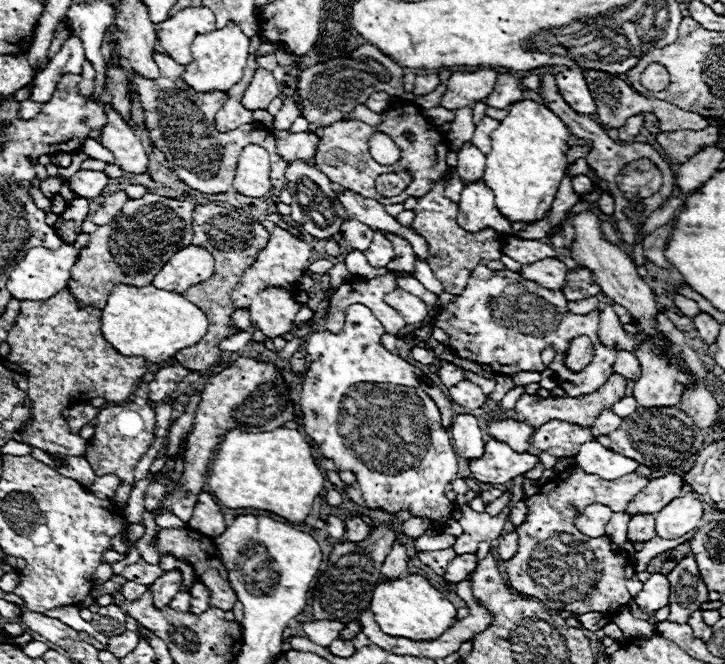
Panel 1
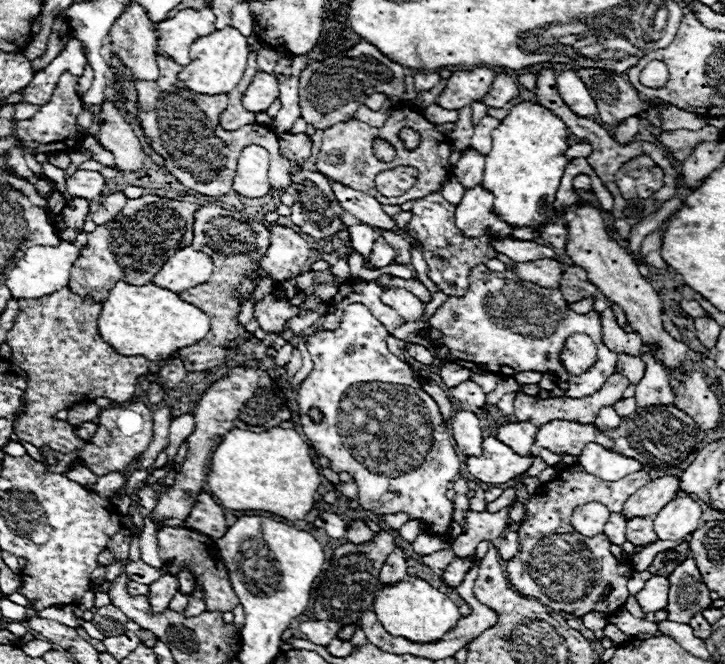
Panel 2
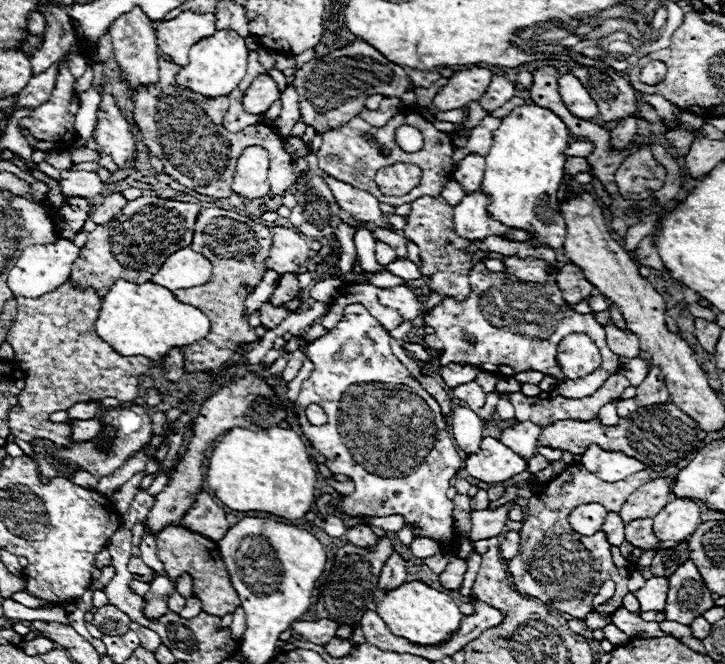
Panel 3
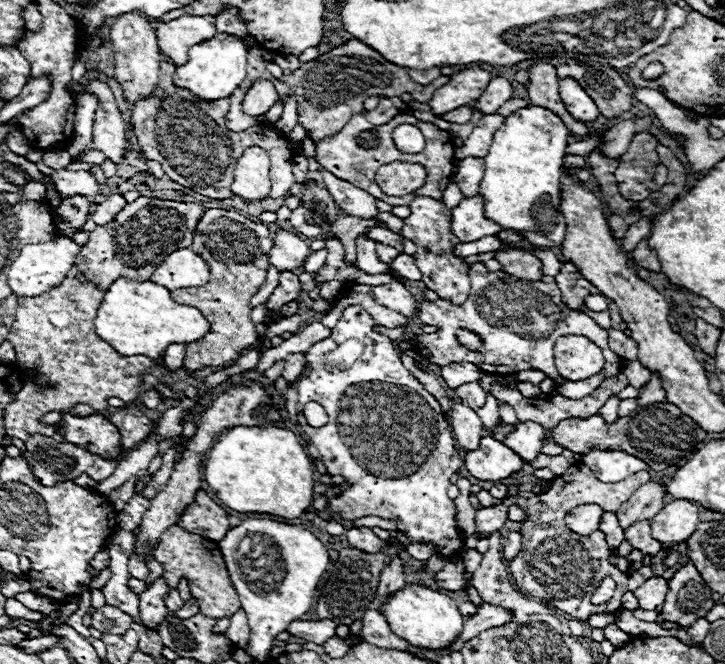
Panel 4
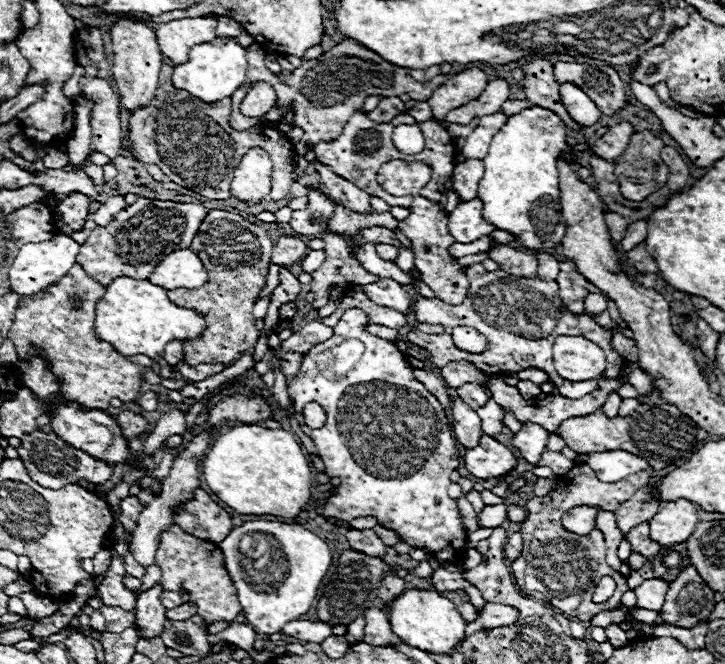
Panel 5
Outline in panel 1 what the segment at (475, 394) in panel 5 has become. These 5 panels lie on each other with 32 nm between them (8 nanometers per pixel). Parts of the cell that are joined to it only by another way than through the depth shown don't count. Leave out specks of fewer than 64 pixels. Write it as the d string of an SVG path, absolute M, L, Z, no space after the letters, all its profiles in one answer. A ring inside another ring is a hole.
M462 380L460 384L448 388L448 396L456 404L460 404L466 412L482 408L486 402L486 394L480 390L480 386L476 386L474 382L468 382L468 380Z

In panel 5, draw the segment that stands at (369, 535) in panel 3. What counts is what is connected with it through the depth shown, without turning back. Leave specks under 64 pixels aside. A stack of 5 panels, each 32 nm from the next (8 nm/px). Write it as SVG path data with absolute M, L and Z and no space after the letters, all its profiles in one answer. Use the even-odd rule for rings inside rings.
M350 528L346 532L346 538L348 538L348 542L354 550L360 550L368 556L386 558L386 554L388 554L388 546L372 530L354 530L354 528Z

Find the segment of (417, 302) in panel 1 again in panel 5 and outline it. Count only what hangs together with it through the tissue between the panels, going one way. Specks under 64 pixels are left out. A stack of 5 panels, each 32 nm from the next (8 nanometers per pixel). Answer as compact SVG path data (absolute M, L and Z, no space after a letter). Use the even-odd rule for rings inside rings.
M382 278L374 284L366 284L366 286L362 286L362 290L368 298L372 298L372 302L390 306L394 310L400 310L402 314L408 314L412 308L410 294L392 278Z

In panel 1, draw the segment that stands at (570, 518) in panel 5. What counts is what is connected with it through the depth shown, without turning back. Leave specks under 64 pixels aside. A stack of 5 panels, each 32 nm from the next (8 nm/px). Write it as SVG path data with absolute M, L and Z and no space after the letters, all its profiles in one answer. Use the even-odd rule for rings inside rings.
M590 504L584 508L584 512L576 510L574 524L582 534L588 534L590 538L604 536L606 534L606 524L612 516L612 510L602 504Z

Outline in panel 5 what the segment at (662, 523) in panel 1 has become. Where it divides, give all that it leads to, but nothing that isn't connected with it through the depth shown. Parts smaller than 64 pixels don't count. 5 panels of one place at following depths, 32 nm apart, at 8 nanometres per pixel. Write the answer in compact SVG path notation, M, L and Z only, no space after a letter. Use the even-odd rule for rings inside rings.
M682 498L676 502L666 502L660 506L660 510L648 524L650 524L650 538L660 542L660 546L686 542L686 538L692 536L698 524L696 504Z

